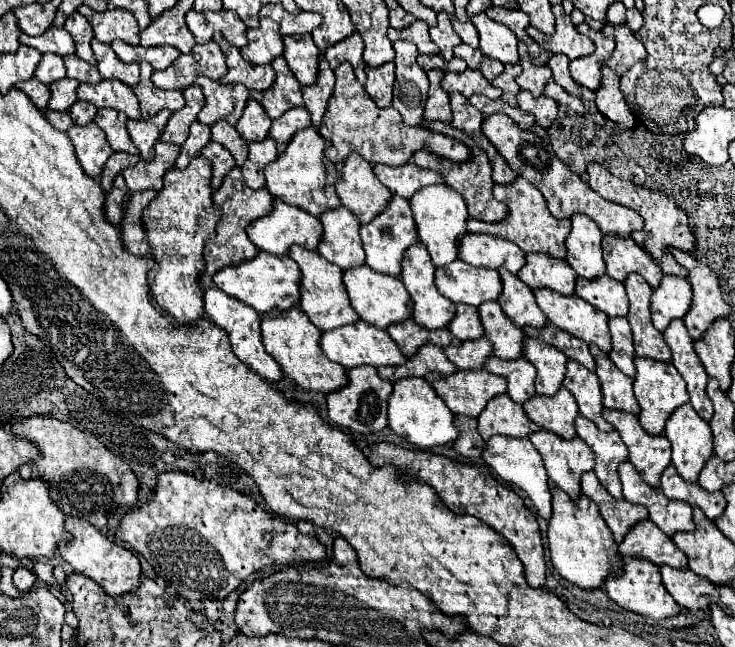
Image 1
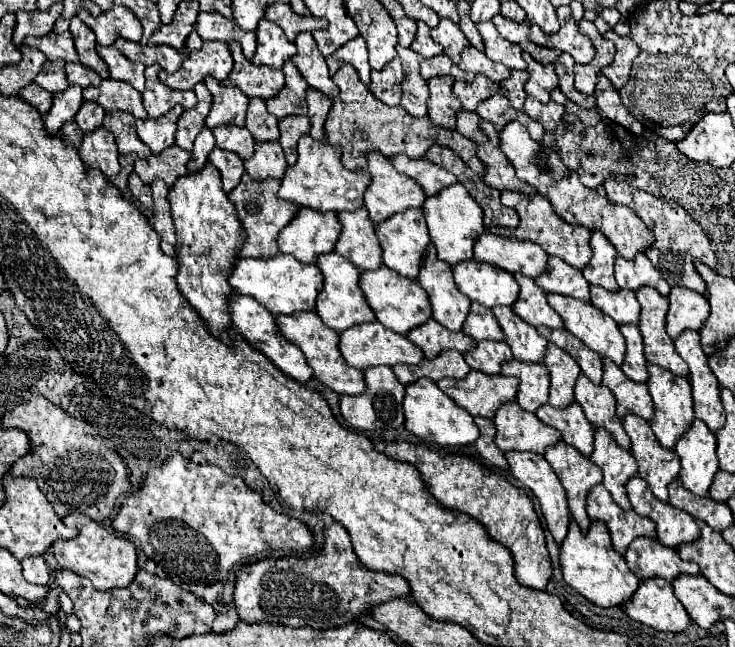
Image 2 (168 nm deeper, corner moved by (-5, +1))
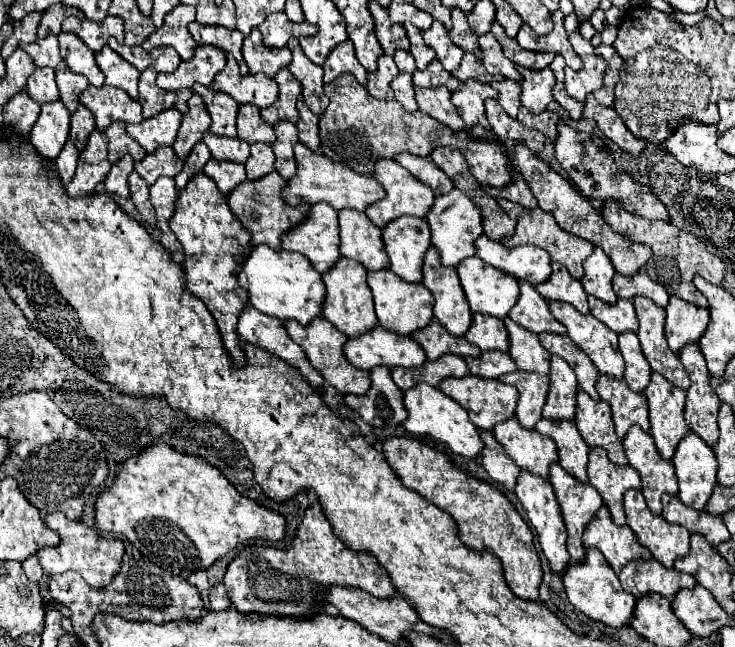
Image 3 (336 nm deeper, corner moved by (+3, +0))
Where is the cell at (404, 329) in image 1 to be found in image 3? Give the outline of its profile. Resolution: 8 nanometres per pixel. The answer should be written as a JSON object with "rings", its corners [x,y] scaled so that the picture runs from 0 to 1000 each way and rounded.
{"rings":[[[588,491],[588,498],[580,507],[571,507],[561,516],[561,522],[577,538],[582,556],[596,556],[601,547],[620,547],[620,550],[653,550],[653,538],[639,532],[631,519],[615,519],[607,513],[607,507]]]}

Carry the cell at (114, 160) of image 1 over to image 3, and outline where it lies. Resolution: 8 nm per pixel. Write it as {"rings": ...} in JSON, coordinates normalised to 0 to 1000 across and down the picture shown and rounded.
{"rings":[[[169,241],[163,244],[158,253],[152,253],[150,269],[141,278],[141,291],[150,300],[161,300],[166,306],[177,303],[177,291],[174,291],[174,269],[182,263],[182,247],[180,241]]]}

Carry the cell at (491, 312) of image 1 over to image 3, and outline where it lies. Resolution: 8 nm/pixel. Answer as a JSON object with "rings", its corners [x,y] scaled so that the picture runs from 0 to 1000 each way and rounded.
{"rings":[[[686,491],[686,498],[691,507],[691,519],[694,519],[691,547],[705,563],[705,572],[746,578],[748,575],[748,547],[735,532],[732,519],[727,513],[718,513],[716,507],[705,504],[694,491]]]}

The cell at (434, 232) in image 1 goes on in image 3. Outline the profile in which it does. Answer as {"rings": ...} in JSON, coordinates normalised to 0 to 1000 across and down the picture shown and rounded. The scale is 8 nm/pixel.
{"rings":[[[623,291],[604,303],[593,303],[593,312],[585,321],[580,340],[588,352],[588,377],[599,386],[599,402],[604,411],[623,411],[631,399],[648,393],[645,374],[650,365],[659,362],[656,331],[653,321],[639,306],[634,306]]]}

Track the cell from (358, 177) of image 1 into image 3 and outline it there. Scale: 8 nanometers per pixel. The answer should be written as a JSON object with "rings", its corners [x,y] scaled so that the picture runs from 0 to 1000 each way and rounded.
{"rings":[[[522,244],[522,247],[514,247],[509,275],[522,287],[525,306],[517,309],[517,312],[509,312],[506,318],[501,318],[498,331],[501,331],[501,337],[503,337],[512,349],[517,349],[517,352],[522,352],[528,343],[544,337],[544,334],[550,334],[550,331],[577,337],[577,334],[582,331],[582,325],[588,321],[588,315],[590,315],[590,297],[588,297],[588,291],[582,291],[580,284],[574,284],[571,278],[566,278],[555,263],[550,263],[550,260],[547,260],[544,253],[539,253],[536,247],[525,247],[525,244]]]}

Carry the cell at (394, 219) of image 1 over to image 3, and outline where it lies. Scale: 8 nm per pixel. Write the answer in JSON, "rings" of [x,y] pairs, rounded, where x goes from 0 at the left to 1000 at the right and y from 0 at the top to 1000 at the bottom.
{"rings":[[[544,334],[533,340],[520,359],[531,399],[531,417],[547,433],[571,436],[577,389],[588,380],[582,343],[577,337]]]}

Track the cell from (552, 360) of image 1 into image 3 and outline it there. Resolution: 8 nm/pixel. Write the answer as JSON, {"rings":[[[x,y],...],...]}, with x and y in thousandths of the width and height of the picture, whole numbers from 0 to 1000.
{"rings":[[[751,550],[748,566],[748,606],[740,628],[740,646],[746,649],[781,649],[784,640],[784,578],[759,550]]]}

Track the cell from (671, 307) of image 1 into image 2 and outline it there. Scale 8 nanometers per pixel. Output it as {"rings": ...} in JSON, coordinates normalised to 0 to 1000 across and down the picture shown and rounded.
{"rings":[[[914,444],[909,465],[912,478],[906,484],[906,512],[914,524],[920,524],[931,509],[950,512],[966,484],[963,462],[936,444]]]}

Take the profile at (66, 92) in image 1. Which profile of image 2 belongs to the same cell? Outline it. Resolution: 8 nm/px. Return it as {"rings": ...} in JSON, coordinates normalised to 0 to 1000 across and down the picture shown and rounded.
{"rings":[[[93,131],[87,141],[76,144],[71,168],[63,178],[65,206],[79,206],[90,187],[98,187],[112,156],[114,156],[112,134],[103,134],[103,131]]]}

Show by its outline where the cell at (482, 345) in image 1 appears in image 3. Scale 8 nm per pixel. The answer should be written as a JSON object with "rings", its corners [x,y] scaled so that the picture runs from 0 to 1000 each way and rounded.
{"rings":[[[656,544],[650,553],[631,553],[631,556],[639,575],[653,584],[678,584],[683,578],[702,572],[702,563],[697,563],[691,544]]]}

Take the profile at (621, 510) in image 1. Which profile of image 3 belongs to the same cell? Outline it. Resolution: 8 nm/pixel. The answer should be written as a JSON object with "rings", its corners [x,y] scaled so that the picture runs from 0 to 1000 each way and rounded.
{"rings":[[[819,782],[811,801],[800,810],[795,822],[795,847],[814,847],[833,881],[844,881],[860,866],[887,866],[887,856],[868,841],[865,825],[854,813],[838,813],[824,782]]]}

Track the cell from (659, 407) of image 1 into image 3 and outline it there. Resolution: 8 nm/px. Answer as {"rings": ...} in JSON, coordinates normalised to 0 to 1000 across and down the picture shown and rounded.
{"rings":[[[887,578],[876,612],[884,631],[884,671],[893,680],[898,705],[914,711],[922,683],[939,668],[931,652],[933,606],[909,594],[903,581]]]}

